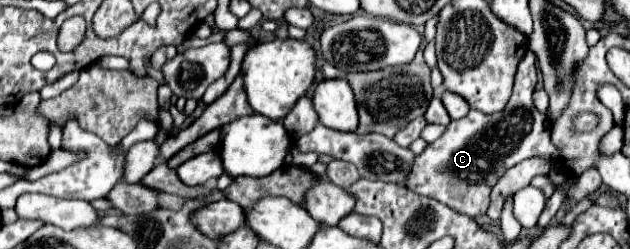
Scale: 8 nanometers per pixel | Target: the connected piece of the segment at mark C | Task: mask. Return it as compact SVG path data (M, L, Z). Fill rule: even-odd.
M526 51L518 65L514 91L508 105L494 115L484 115L482 111L472 109L464 119L452 121L446 133L416 157L406 187L418 195L438 199L440 203L446 203L464 215L480 217L488 209L490 189L506 169L528 157L560 157L558 149L550 141L548 117L540 113L532 103L536 81L536 55Z

